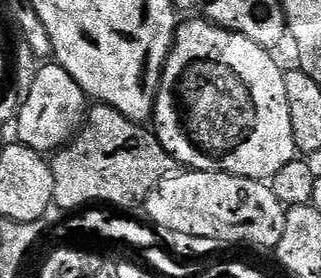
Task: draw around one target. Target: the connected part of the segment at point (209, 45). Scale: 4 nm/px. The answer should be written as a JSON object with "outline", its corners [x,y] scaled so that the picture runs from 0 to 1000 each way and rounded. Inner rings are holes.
{"outline":[[[636,65],[555,83],[470,421],[495,511],[555,594],[607,619],[692,619],[838,655],[919,572],[928,543],[919,482],[907,482],[888,259],[850,198],[841,176],[782,151],[782,137],[654,86]]]}

